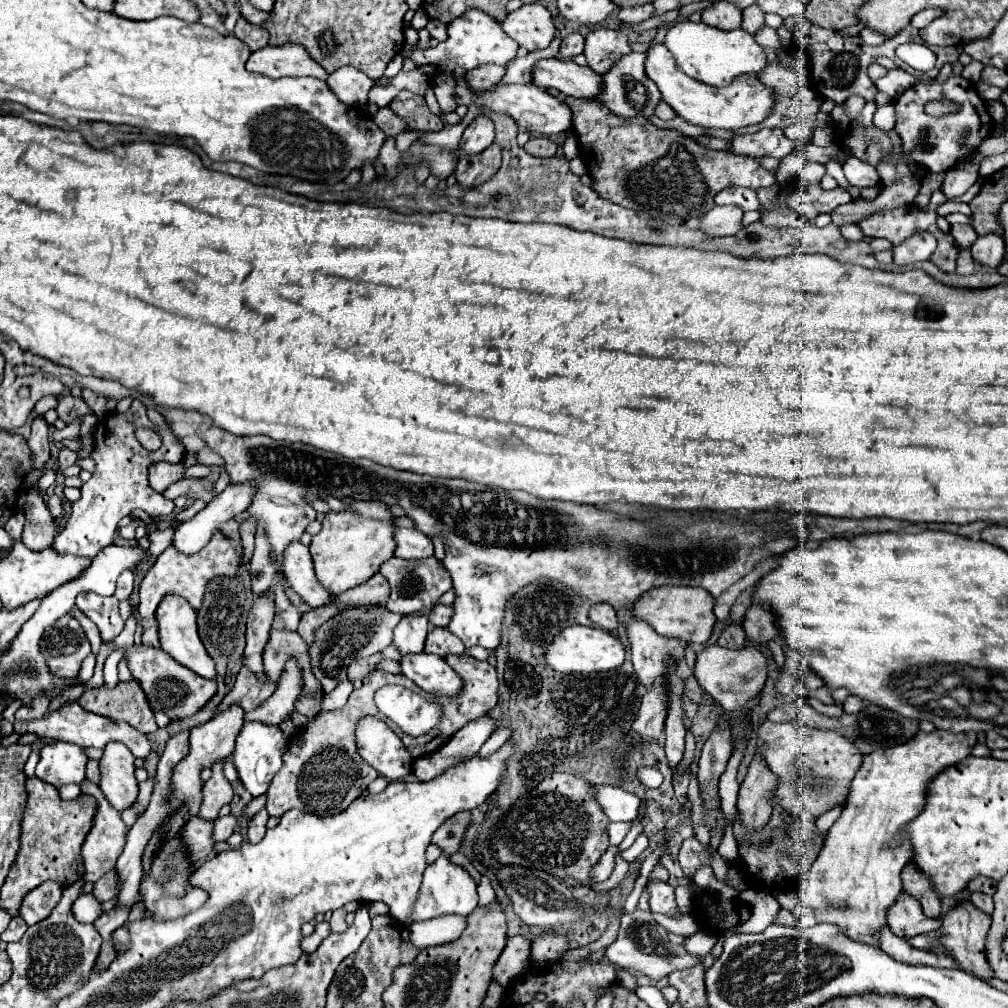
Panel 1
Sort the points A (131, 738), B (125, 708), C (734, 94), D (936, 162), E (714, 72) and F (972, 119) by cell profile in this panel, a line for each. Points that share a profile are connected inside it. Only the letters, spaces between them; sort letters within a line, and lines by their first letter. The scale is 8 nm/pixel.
A
B
C
D F
E

